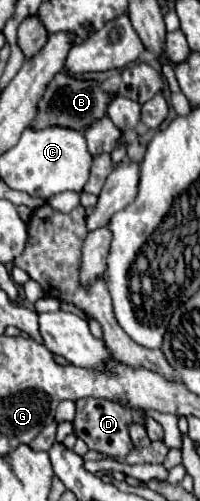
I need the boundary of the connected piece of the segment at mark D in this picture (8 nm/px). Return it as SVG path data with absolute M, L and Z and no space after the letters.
M81 399L77 401L77 415L73 421L75 435L87 443L89 449L107 453L107 456L124 457L133 449L131 437L129 437L129 427L133 423L143 425L147 419L147 413L143 409L129 409L113 401L103 401L103 399Z

